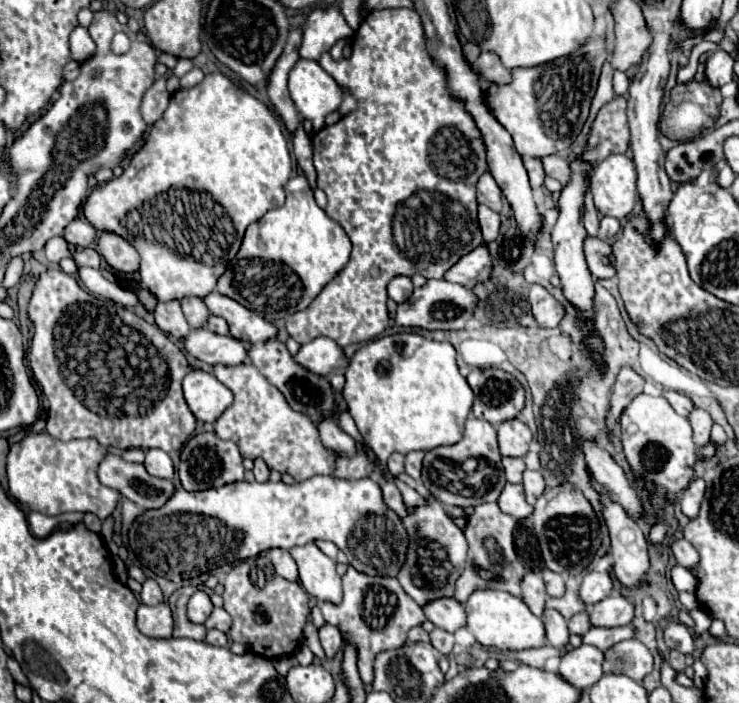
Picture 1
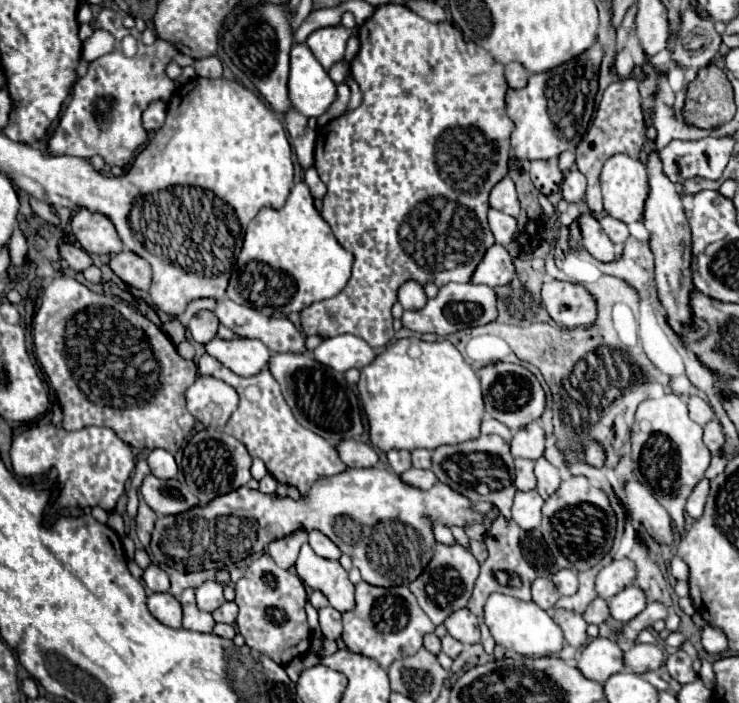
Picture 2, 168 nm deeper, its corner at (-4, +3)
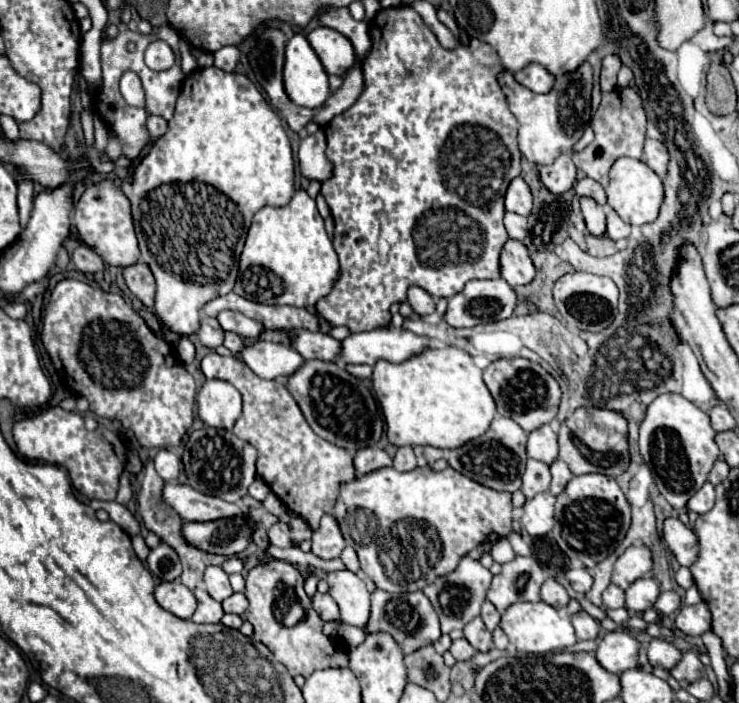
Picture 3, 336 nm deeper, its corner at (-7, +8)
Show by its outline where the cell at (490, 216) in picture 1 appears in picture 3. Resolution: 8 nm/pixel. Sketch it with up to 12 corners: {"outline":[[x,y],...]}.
{"outline":[[505,211],[505,229],[511,239],[525,237],[527,219]]}

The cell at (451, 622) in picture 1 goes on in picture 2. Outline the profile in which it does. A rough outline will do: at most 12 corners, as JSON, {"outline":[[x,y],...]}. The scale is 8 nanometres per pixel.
{"outline":[[468,608],[444,624],[462,644],[480,642],[478,618]]}

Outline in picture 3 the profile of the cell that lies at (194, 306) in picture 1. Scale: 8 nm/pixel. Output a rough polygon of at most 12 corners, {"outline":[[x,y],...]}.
{"outline":[[205,317],[197,337],[205,347],[223,343],[217,319]]}

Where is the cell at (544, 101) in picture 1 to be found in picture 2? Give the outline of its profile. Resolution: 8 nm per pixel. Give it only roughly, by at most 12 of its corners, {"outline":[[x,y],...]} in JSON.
{"outline":[[604,50],[506,92],[518,160],[574,150]]}

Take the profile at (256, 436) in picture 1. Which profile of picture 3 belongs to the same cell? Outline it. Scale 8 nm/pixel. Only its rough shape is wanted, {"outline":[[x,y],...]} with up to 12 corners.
{"outline":[[203,357],[239,389],[233,433],[311,529],[331,513],[351,453],[313,433],[279,379]]}

